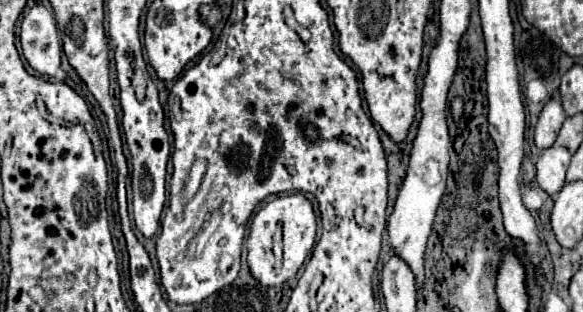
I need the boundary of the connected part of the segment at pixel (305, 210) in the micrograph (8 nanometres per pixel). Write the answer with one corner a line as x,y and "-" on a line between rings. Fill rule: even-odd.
289,194
289,196
277,196
275,200
267,202
251,220
249,236
247,236
247,262
251,274
263,284
263,286
279,286
285,280
293,278
297,270
303,266
305,258
313,250
315,244
315,212
313,204
303,194
-
281,228
281,256
275,256
273,250
273,236

